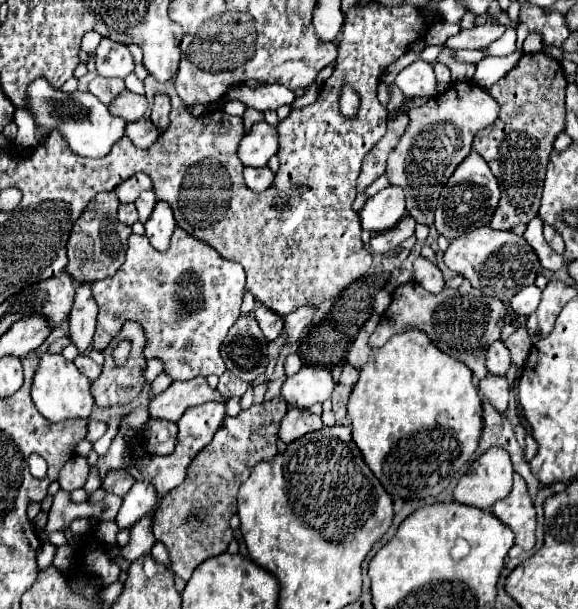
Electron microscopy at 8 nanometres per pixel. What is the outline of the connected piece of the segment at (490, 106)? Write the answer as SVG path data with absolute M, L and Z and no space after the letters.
M453 83L443 95L431 97L425 105L409 109L409 127L395 151L387 157L385 175L391 185L403 187L407 213L427 227L433 225L437 199L457 165L471 153L475 133L491 125L499 115L499 103L477 83Z

